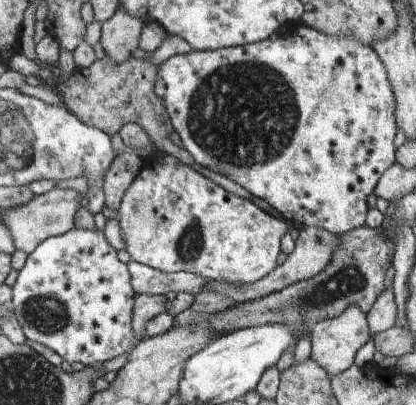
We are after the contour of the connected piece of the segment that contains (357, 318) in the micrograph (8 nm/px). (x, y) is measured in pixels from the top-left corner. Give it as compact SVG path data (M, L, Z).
M356 303L348 305L342 313L332 318L322 319L310 332L311 357L316 363L320 363L331 377L348 370L354 364L356 351L374 336L370 331L367 314Z

